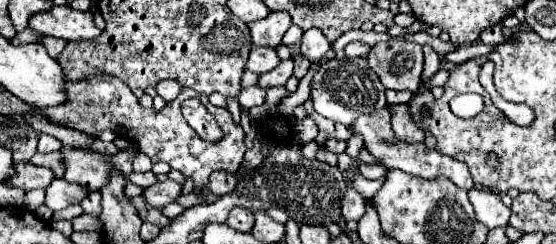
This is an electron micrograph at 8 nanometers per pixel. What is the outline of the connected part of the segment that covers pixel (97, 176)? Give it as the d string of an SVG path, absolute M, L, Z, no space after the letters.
M134 143L126 149L120 151L118 155L100 155L84 149L74 149L74 147L62 147L64 155L64 165L66 181L76 181L88 191L98 191L108 183L108 177L114 169L118 169L122 175L132 173L132 159L134 159L134 149L138 149Z

